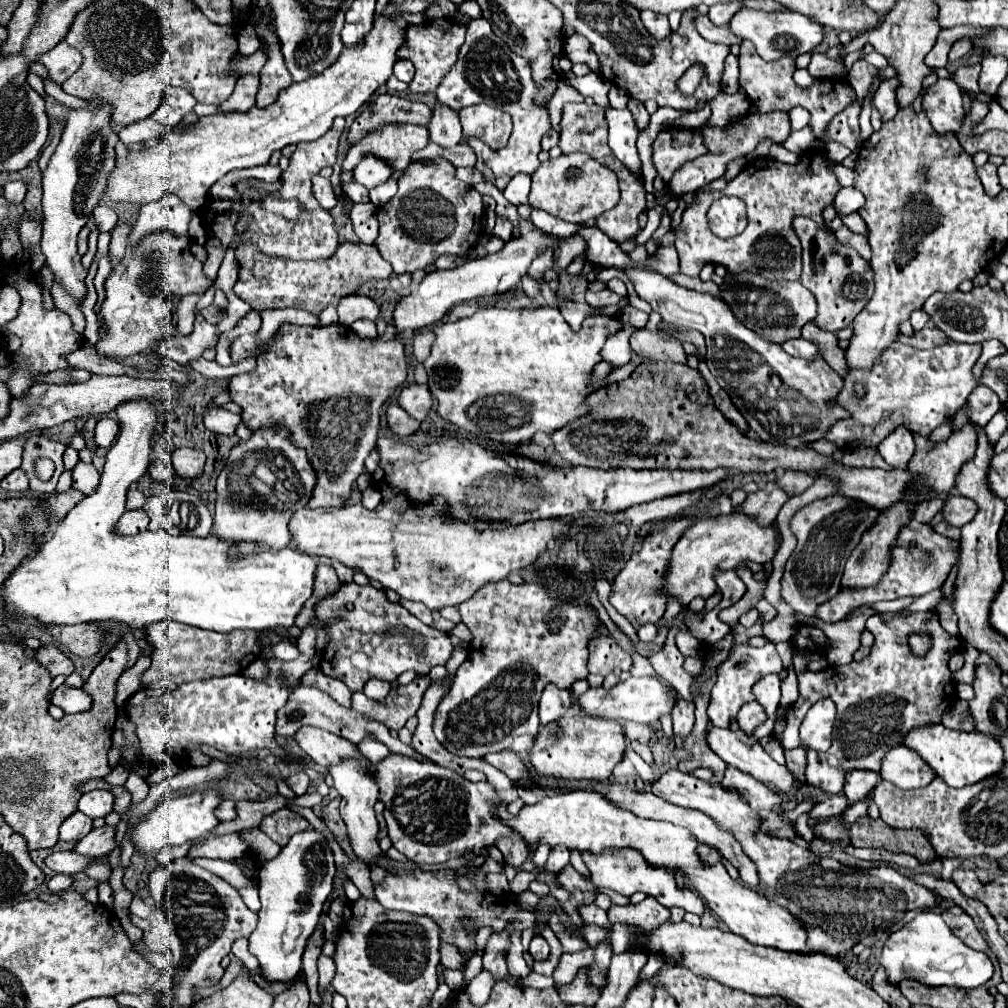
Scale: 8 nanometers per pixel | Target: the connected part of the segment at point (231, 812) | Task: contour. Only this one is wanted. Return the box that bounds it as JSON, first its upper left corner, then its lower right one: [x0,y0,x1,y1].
[215,800,235,822]

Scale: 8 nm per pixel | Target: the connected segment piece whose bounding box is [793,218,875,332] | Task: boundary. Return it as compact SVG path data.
M795 218L793 228L797 230L803 246L801 284L813 292L819 306L815 324L829 332L847 328L873 296L873 268L853 248L845 248L835 238L829 238L825 230L817 230L809 218Z

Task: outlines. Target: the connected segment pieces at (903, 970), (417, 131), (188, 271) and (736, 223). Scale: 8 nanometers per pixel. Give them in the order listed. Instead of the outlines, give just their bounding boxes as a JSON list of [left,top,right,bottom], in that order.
[[881,912,993,988],[343,126,429,172],[95,234,209,360],[707,196,747,238]]

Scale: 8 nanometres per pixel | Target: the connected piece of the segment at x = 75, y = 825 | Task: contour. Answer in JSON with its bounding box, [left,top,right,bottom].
[59,812,93,840]

